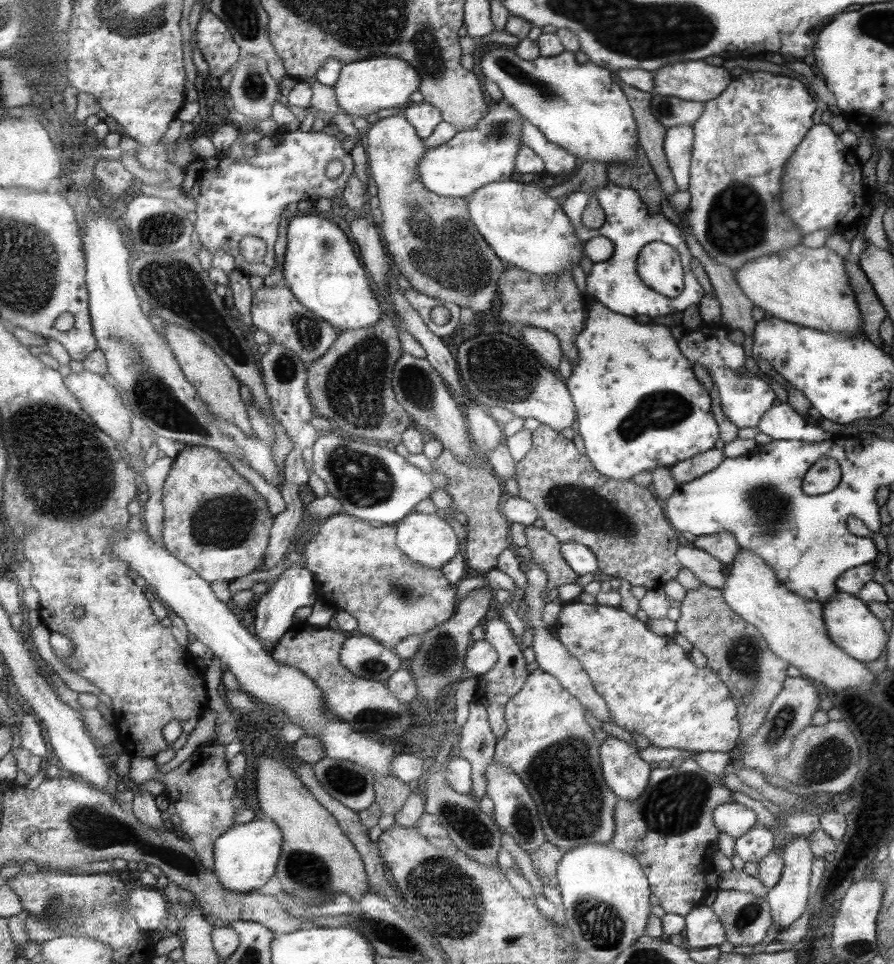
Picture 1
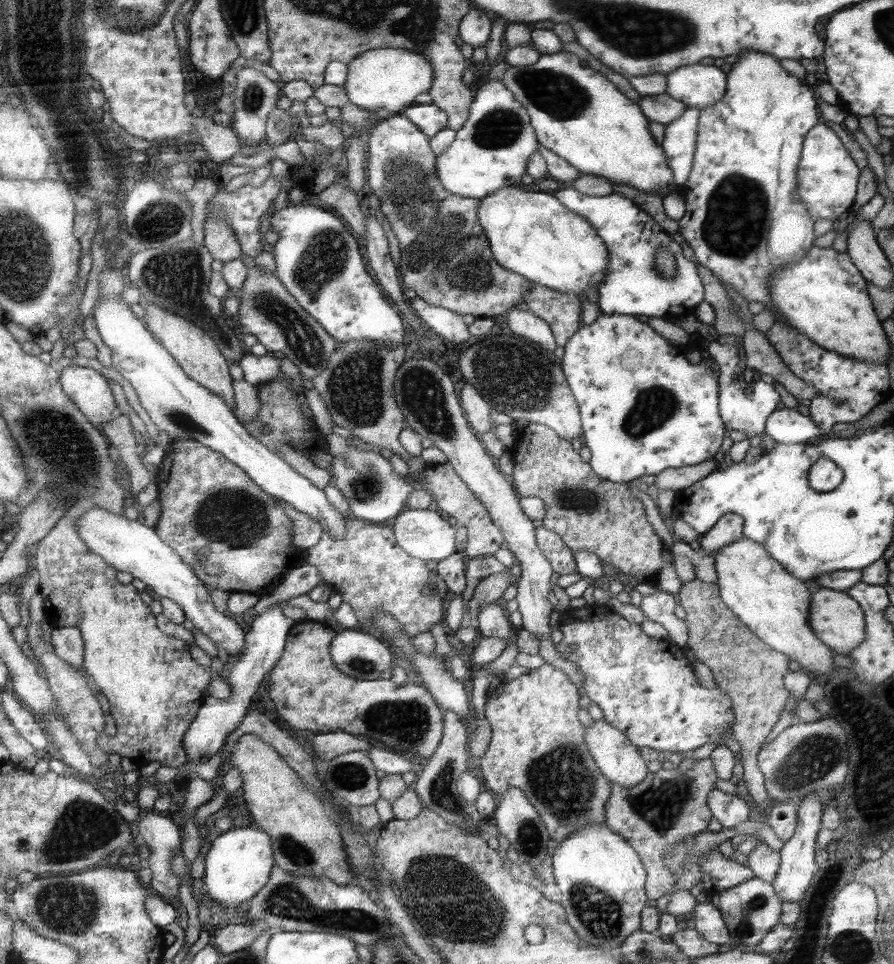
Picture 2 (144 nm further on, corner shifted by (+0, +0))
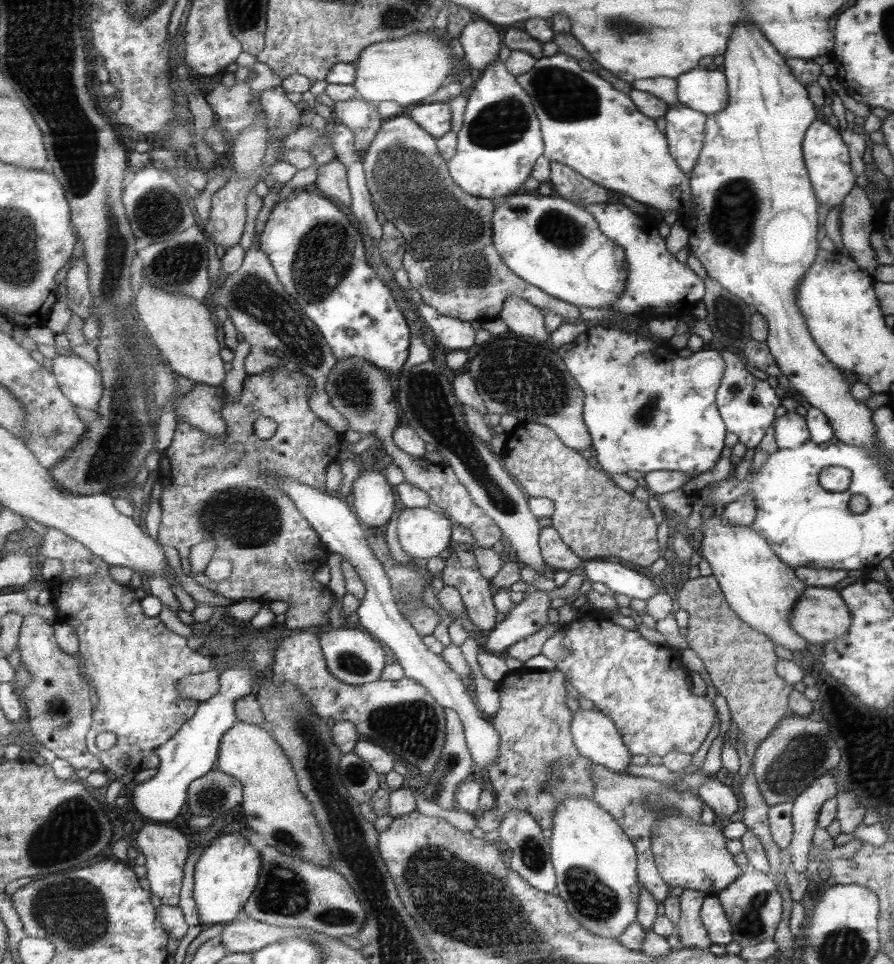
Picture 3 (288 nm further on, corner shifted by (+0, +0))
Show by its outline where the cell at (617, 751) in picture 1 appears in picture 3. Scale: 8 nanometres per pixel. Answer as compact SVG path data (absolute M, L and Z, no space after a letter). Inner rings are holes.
M579 710L573 714L573 742L577 744L577 752L585 756L593 766L603 766L605 770L611 770L621 776L629 776L629 766L633 756L629 754L629 748L625 748L623 736L619 734L613 720L607 716L593 712L593 710Z

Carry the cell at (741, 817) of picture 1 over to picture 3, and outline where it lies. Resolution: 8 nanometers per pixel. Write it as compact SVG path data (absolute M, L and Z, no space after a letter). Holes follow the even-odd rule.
M717 780L701 784L695 792L705 802L705 806L715 812L717 818L729 818L737 812L737 796L733 796L729 786L723 786Z

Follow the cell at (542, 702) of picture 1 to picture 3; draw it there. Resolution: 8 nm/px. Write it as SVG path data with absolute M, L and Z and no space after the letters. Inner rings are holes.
M555 668L555 670L547 670L547 672L537 672L537 670L533 670L533 672L511 672L503 682L501 682L501 708L499 708L499 712L497 712L497 716L493 716L491 718L491 724L495 726L495 730L499 732L499 736L501 736L501 742L499 742L499 756L487 766L487 774L489 774L489 782L493 784L493 792L497 794L497 798L495 798L495 808L493 810L487 810L487 812L481 812L481 814L477 814L477 828L481 828L485 834L489 834L489 832L493 832L495 828L501 828L501 824L503 824L503 816L507 816L511 810L515 810L515 808L521 808L521 810L527 810L529 814L533 814L533 818L541 824L541 828L545 828L545 830L553 830L555 828L555 822L557 822L557 812L559 812L559 808L567 802L567 800L571 800L571 798L587 798L587 800L593 800L593 774L591 774L591 770L593 770L593 764L585 758L585 756L581 756L581 752L577 752L577 744L573 742L573 712L569 710L569 706L567 706L567 674L565 672L561 672L559 668Z

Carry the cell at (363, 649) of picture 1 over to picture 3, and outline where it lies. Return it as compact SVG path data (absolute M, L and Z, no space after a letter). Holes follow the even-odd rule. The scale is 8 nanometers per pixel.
M339 628L339 630L331 630L331 632L323 634L321 644L323 644L325 658L329 662L331 672L349 686L365 686L369 682L373 684L373 682L381 680L381 676L387 668L387 652L379 644L379 640L369 632Z

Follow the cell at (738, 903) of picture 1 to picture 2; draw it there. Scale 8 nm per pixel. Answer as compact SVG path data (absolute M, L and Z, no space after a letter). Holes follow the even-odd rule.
M753 878L747 882L741 882L735 888L723 890L721 894L713 894L711 904L719 910L727 930L729 930L729 944L739 946L757 946L769 930L775 928L777 918L781 914L781 900L773 892L773 884L763 882L761 878Z

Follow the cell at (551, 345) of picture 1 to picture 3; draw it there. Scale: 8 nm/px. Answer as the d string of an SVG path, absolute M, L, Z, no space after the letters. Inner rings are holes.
M511 296L505 302L505 310L501 314L501 320L517 336L523 336L523 338L533 336L539 342L551 340L551 332L547 330L545 310L541 310L539 306L531 304L529 300L525 300L521 296Z

